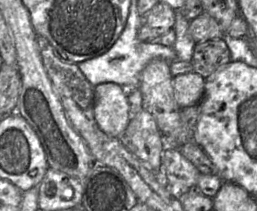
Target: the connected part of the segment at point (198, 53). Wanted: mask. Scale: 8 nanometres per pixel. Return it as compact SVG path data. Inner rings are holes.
M222 38L197 43L191 63L193 71L206 79L230 61L230 50Z

